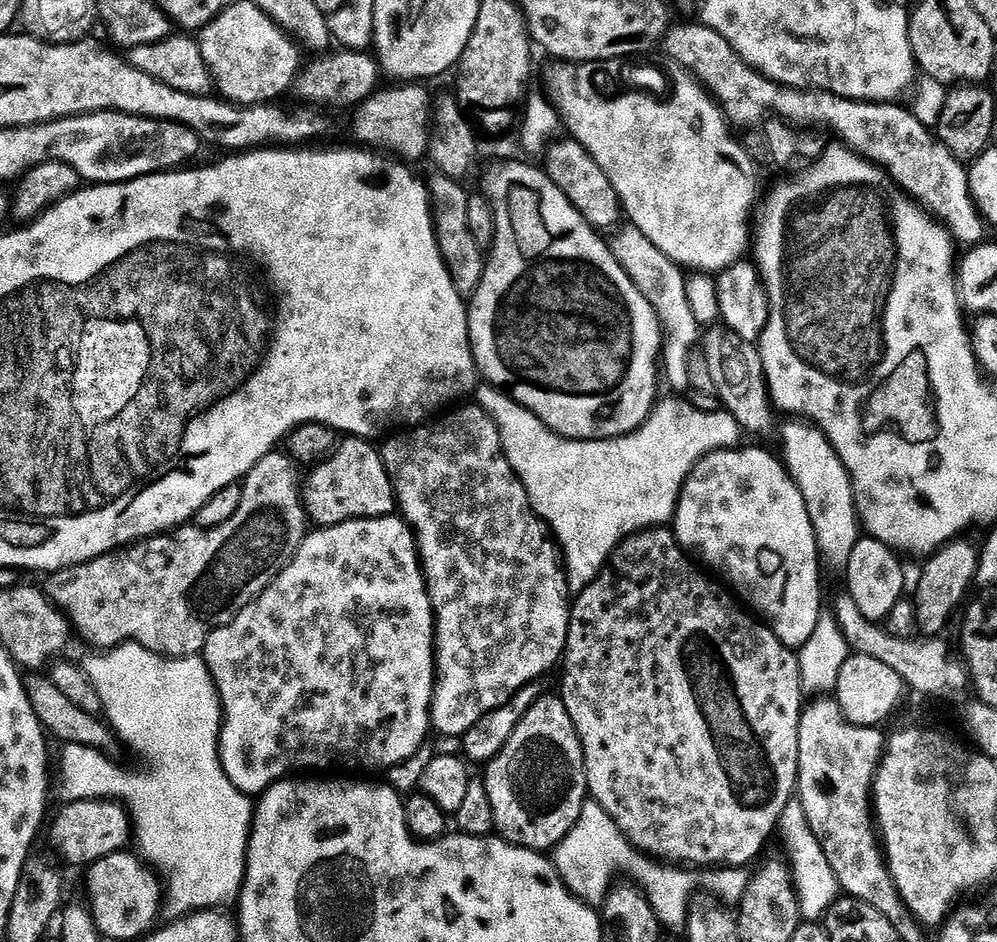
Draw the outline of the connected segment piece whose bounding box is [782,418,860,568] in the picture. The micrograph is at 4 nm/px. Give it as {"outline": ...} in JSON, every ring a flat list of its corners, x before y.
{"outline":[[796,418,787,422,782,430,782,458,806,502,821,557,834,566,847,567,854,546,860,539,859,513,849,472,824,432,816,425]]}

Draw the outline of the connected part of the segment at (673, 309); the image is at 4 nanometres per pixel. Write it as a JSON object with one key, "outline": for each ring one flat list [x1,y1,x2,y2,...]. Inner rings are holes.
{"outline":[[637,240,638,242,630,242,624,248,624,256,622,252,622,263,630,279,635,282,641,290,644,297,655,308,656,316,660,320,662,329,662,343,661,343,661,359,662,359,662,372,664,380,668,382,670,389,673,393,684,394,690,386,690,360,688,358,694,344,699,343,702,327,694,318,688,296,686,296,686,274,679,264,673,262,672,259,666,254,662,253,658,247,654,246,645,240]]}

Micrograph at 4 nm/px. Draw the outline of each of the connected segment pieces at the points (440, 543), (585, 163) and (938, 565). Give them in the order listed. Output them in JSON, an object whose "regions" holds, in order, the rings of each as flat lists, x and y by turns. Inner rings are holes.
{"regions":[[[469,402,465,408,455,408,448,410,453,412,445,411,440,414,445,416,437,415,432,418,437,420,429,419,423,424,389,435,389,440,385,444,381,443,379,449,380,457,384,459,386,466,386,474,390,474,392,485,396,487,399,515,416,535,416,549,420,552,420,565,424,567,424,580,428,583,428,593,436,619,436,689,432,695,436,716,478,716,482,719,484,715,502,707,524,687,535,685,540,680,539,676,546,675,555,664,557,667,561,663,568,641,570,593,568,578,558,555,558,545,548,525,530,506,526,486,522,486,518,474,514,474,506,458,494,418,490,418,490,414,486,414,486,410,482,410,475,402]],[[571,138,565,140,557,139,549,143,546,151,543,153,542,167,548,173,548,177,570,198,570,202,582,214,582,218,591,227,597,230,612,228,619,220,622,220,622,205,610,178,606,178,606,170,590,158,590,154,577,142]],[[957,538,927,557,921,572,921,582,914,597,916,623,925,637,939,637,944,632,943,628,951,622,952,615,956,611,959,613,962,605,969,599,968,587,973,587,976,579,980,551,981,549,977,545,972,545,968,538]]]}

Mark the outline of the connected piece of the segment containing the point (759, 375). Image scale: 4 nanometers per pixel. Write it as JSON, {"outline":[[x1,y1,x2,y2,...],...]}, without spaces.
{"outline":[[712,326,703,333,704,360,708,363,708,376,720,395,723,411,740,423,741,429,752,436,764,436,776,424,777,409,768,393,766,370,762,370,762,354,753,341,738,338,734,330]]}

